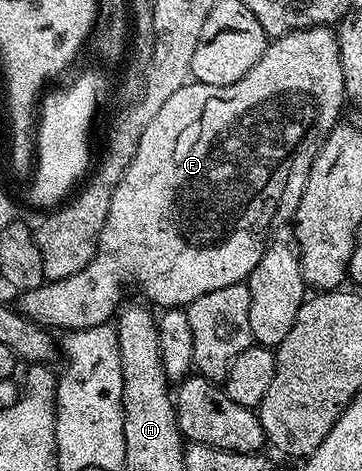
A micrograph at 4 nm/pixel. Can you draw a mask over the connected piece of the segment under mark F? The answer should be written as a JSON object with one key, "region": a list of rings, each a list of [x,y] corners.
{"region":[[[328,26],[303,28],[297,32],[287,32],[285,36],[275,37],[264,49],[262,58],[258,58],[253,68],[242,79],[230,86],[210,86],[189,82],[180,90],[175,90],[174,94],[171,94],[170,98],[163,103],[158,114],[151,119],[146,130],[142,132],[133,161],[130,162],[130,166],[126,167],[121,181],[114,188],[113,197],[110,198],[109,213],[106,214],[105,224],[101,226],[100,239],[92,261],[84,269],[78,270],[76,274],[65,280],[45,282],[39,284],[34,290],[19,293],[18,311],[20,315],[36,321],[41,326],[47,326],[49,329],[64,328],[63,330],[68,332],[80,331],[86,330],[87,327],[109,323],[117,315],[121,305],[125,303],[124,288],[136,287],[145,296],[143,297],[145,301],[153,300],[153,302],[148,302],[153,305],[160,304],[161,309],[166,309],[184,308],[193,304],[198,298],[202,298],[202,294],[210,294],[210,290],[222,290],[222,286],[245,283],[249,274],[254,270],[254,266],[258,266],[262,254],[275,237],[276,231],[285,227],[295,217],[298,202],[302,198],[302,190],[306,190],[306,182],[310,178],[310,166],[316,155],[320,153],[320,147],[324,145],[326,138],[341,119],[340,107],[343,104],[346,104],[346,97],[342,82],[342,62],[338,58],[335,31]]]}

